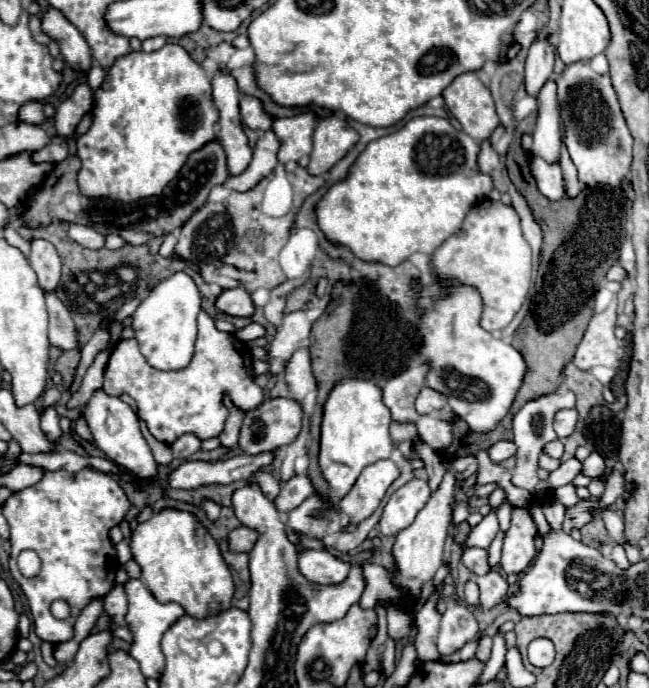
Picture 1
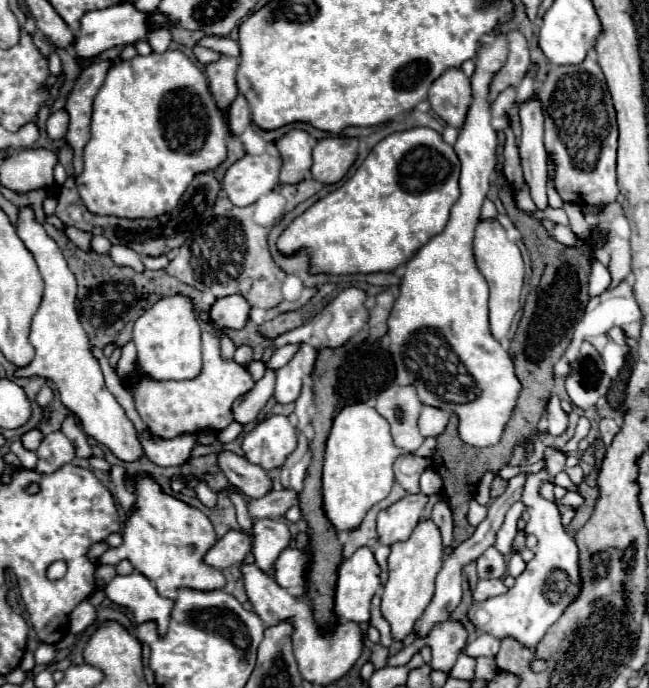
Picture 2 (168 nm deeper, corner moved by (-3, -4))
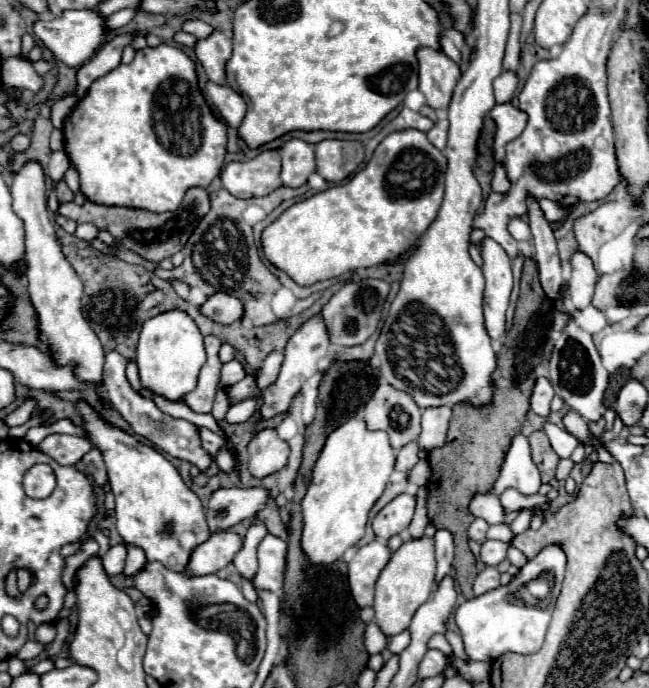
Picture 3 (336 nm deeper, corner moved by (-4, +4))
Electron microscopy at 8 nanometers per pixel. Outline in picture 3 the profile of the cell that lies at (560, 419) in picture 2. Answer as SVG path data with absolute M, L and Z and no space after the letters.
M538 377L536 385L534 385L534 393L532 393L532 411L538 413L540 417L548 417L550 415L550 403L554 399L554 387L546 377Z

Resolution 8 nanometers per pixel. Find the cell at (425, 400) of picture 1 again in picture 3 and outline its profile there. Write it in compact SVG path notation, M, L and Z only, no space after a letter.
M428 407L422 413L422 433L418 437L418 445L426 451L444 445L448 421L452 417L450 407Z

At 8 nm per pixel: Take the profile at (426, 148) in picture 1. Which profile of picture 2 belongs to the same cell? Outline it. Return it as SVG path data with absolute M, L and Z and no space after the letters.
M415 127L409 131L393 133L379 141L355 175L339 189L313 203L305 213L295 217L277 239L281 255L291 257L299 249L309 253L309 273L353 275L395 271L405 265L433 235L441 233L453 203L459 197L459 159L451 145L429 127Z

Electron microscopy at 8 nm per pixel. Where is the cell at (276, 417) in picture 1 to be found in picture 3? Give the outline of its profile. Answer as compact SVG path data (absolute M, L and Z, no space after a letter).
M274 427L258 431L248 443L250 463L248 469L254 477L266 477L274 471L280 471L290 455L290 447L284 439L278 437Z

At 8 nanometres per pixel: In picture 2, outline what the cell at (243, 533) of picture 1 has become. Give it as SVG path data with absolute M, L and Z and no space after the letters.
M243 531L225 533L203 557L203 563L215 569L227 569L233 565L241 565L245 555L251 549L251 537Z

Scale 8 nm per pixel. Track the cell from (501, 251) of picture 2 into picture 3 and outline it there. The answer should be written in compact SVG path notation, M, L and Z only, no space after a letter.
M490 237L480 241L480 255L484 259L482 271L486 277L484 289L484 321L488 335L498 339L506 333L506 309L510 305L510 293L514 287L512 259L500 243Z

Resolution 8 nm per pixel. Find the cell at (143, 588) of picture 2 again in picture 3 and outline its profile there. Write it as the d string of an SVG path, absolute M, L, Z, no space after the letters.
M128 545L128 559L126 559L126 567L124 567L124 575L126 577L134 577L138 571L142 571L146 567L146 555L142 549L130 547Z

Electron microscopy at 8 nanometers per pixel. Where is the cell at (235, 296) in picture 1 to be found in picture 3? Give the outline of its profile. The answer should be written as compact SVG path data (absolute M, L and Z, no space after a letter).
M214 293L208 297L208 301L200 307L200 313L216 323L230 325L244 315L244 305L240 299L228 295L228 293Z

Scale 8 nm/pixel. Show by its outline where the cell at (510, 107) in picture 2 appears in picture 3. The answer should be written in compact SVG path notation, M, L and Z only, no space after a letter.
M502 71L494 79L494 96L496 103L508 103L514 97L516 87L518 87L518 75L512 71Z

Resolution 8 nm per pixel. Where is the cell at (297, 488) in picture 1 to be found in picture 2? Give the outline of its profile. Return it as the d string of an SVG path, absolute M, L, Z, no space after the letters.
M293 489L269 491L259 499L249 501L249 515L253 521L257 519L277 519L285 515L285 511L297 503L297 493Z

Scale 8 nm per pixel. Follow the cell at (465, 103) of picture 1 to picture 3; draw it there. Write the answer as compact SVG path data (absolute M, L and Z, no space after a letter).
M418 49L416 57L420 61L418 89L424 93L426 103L432 109L446 109L450 105L454 87L462 75L460 67L442 51L434 49Z

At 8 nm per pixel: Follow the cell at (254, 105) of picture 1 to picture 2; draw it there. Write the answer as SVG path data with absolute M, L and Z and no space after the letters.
M237 95L235 101L229 105L227 123L229 123L229 129L235 137L239 137L251 125L251 109L249 109L243 95Z

